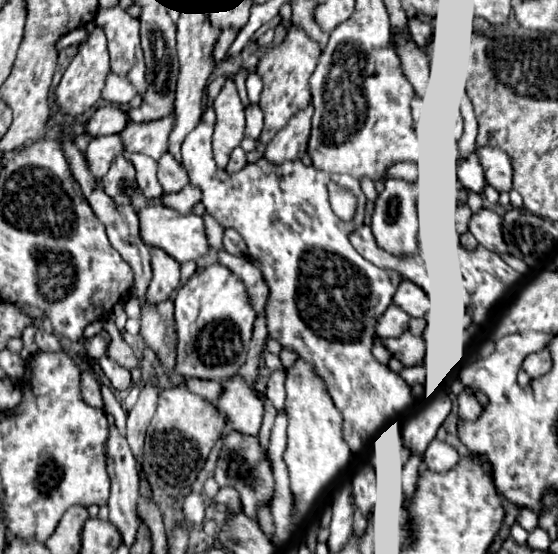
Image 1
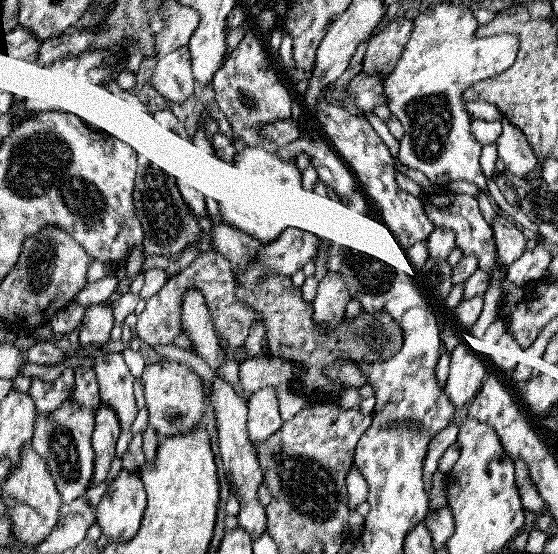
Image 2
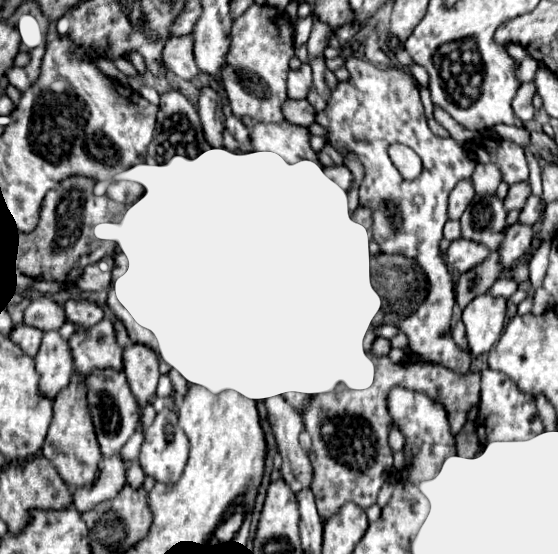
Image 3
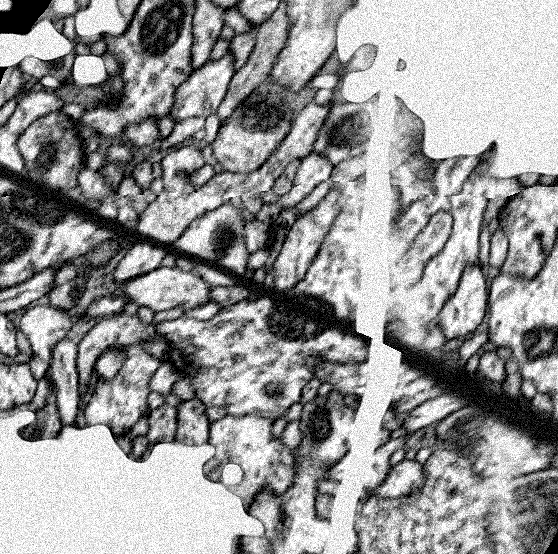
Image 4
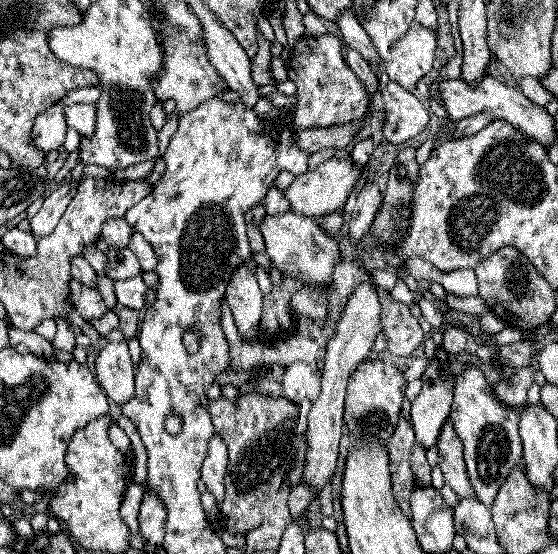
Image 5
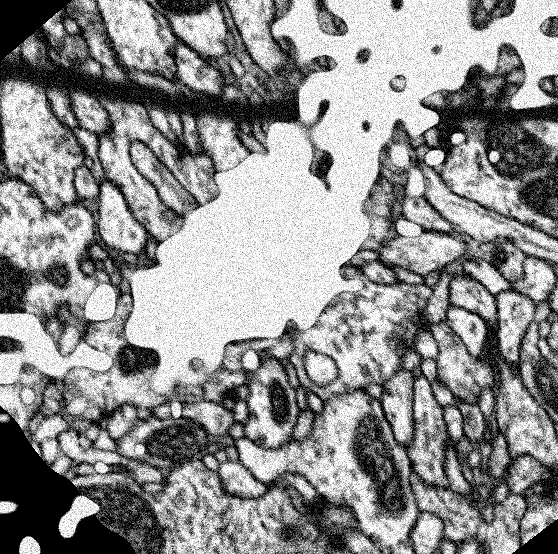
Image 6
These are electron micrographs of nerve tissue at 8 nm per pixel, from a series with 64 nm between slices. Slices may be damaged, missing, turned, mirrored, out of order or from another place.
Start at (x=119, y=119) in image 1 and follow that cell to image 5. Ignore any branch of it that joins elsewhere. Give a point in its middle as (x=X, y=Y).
(x=490, y=97)

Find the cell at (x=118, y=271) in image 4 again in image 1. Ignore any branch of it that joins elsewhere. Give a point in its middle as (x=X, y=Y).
(x=166, y=271)

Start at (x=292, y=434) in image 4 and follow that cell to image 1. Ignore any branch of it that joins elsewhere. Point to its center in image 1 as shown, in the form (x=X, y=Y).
(x=402, y=171)

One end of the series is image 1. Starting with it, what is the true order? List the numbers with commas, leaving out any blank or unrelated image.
1, 6, 4, 5, 2, 3

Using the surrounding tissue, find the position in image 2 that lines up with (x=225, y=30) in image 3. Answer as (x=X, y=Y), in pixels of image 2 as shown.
(x=228, y=47)

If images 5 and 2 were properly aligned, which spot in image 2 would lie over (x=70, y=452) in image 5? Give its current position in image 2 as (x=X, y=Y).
(x=504, y=462)

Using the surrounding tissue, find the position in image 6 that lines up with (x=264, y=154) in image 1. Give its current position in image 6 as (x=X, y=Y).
(x=411, y=362)

